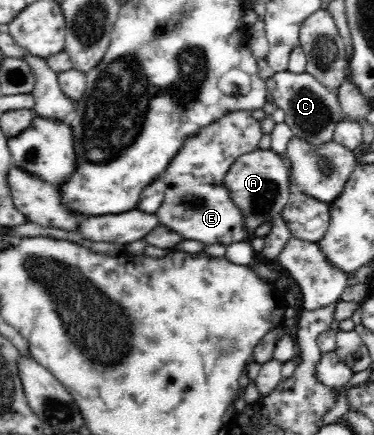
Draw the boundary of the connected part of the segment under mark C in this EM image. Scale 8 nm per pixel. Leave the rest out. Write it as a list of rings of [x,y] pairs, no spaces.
[[[277,70],[266,80],[266,86],[275,105],[285,112],[285,123],[293,131],[294,136],[306,140],[313,148],[331,142],[335,126],[342,118],[337,92],[321,85],[321,82],[307,72],[296,74],[287,70]]]

